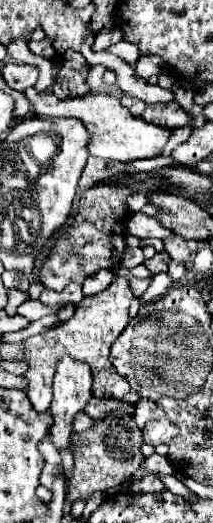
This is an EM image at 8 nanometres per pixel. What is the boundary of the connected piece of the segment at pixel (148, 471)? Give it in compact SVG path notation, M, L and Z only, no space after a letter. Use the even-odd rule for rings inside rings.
M154 453L146 458L142 466L134 473L132 480L126 485L126 490L131 491L133 483L145 475L161 476L172 475L175 471L174 466L168 461L166 456Z

